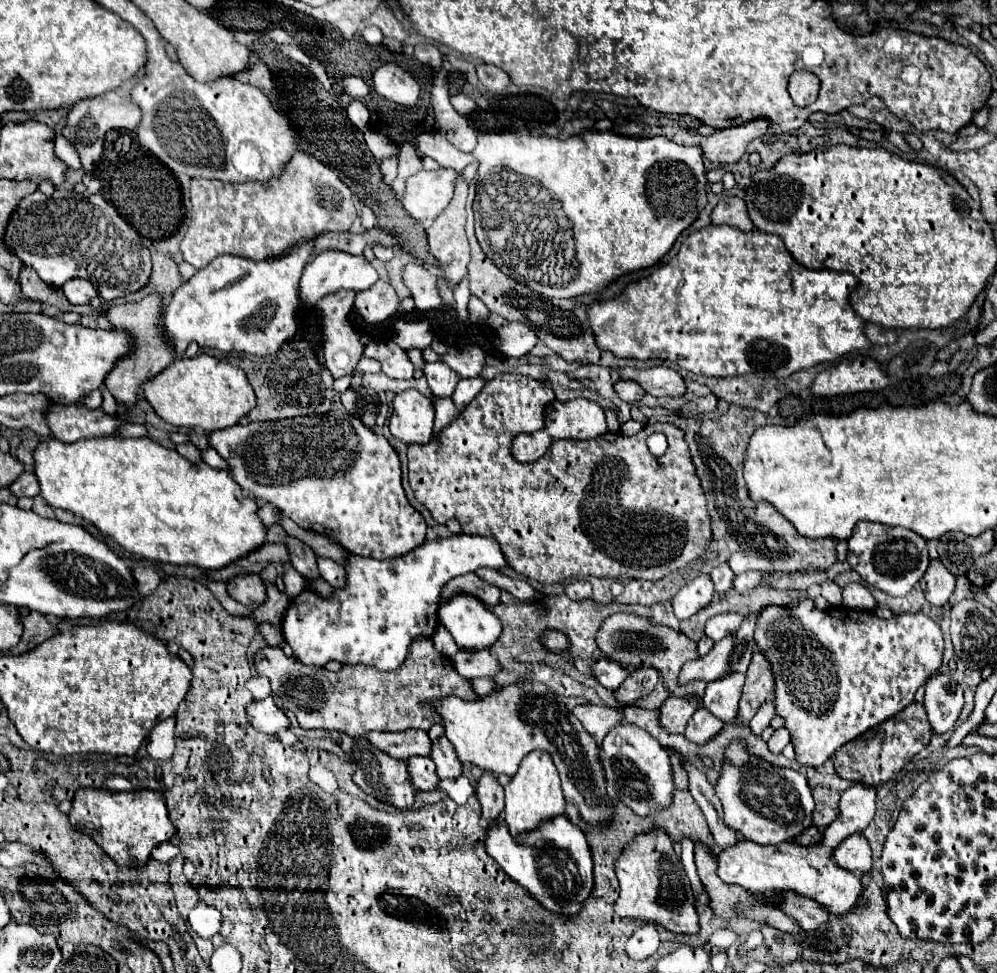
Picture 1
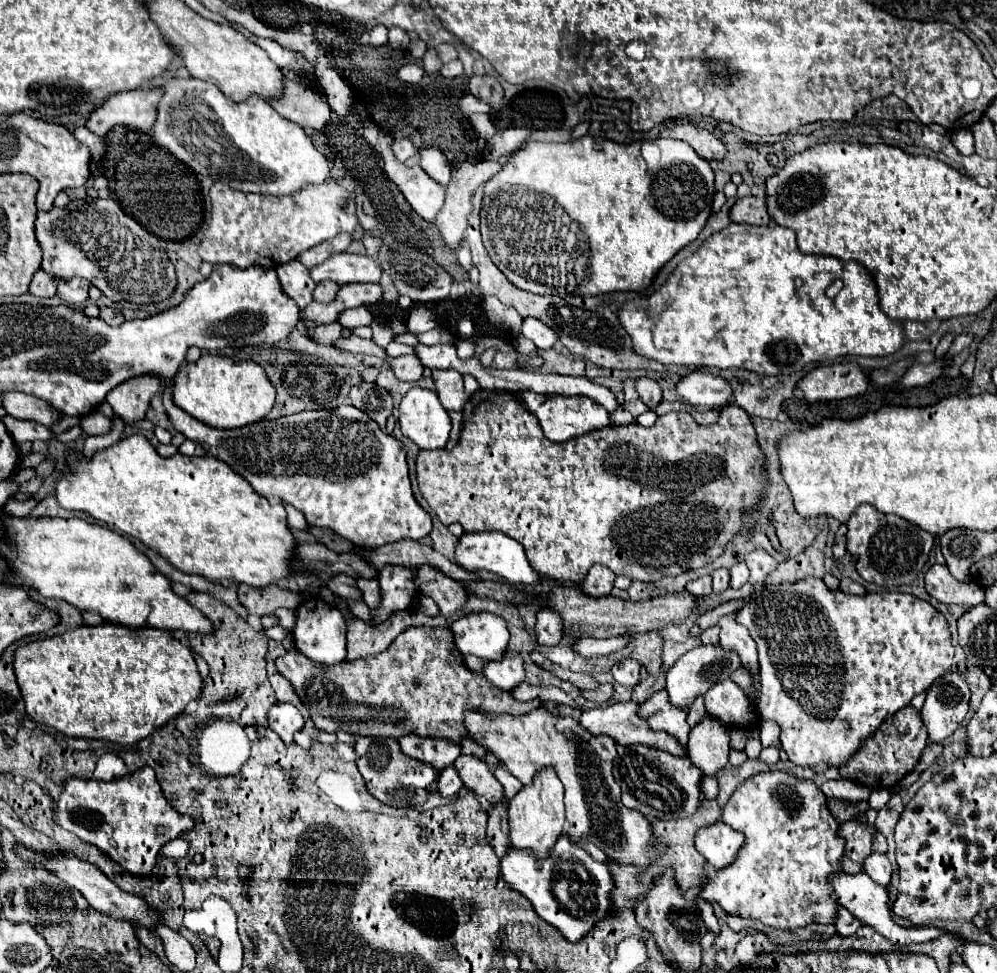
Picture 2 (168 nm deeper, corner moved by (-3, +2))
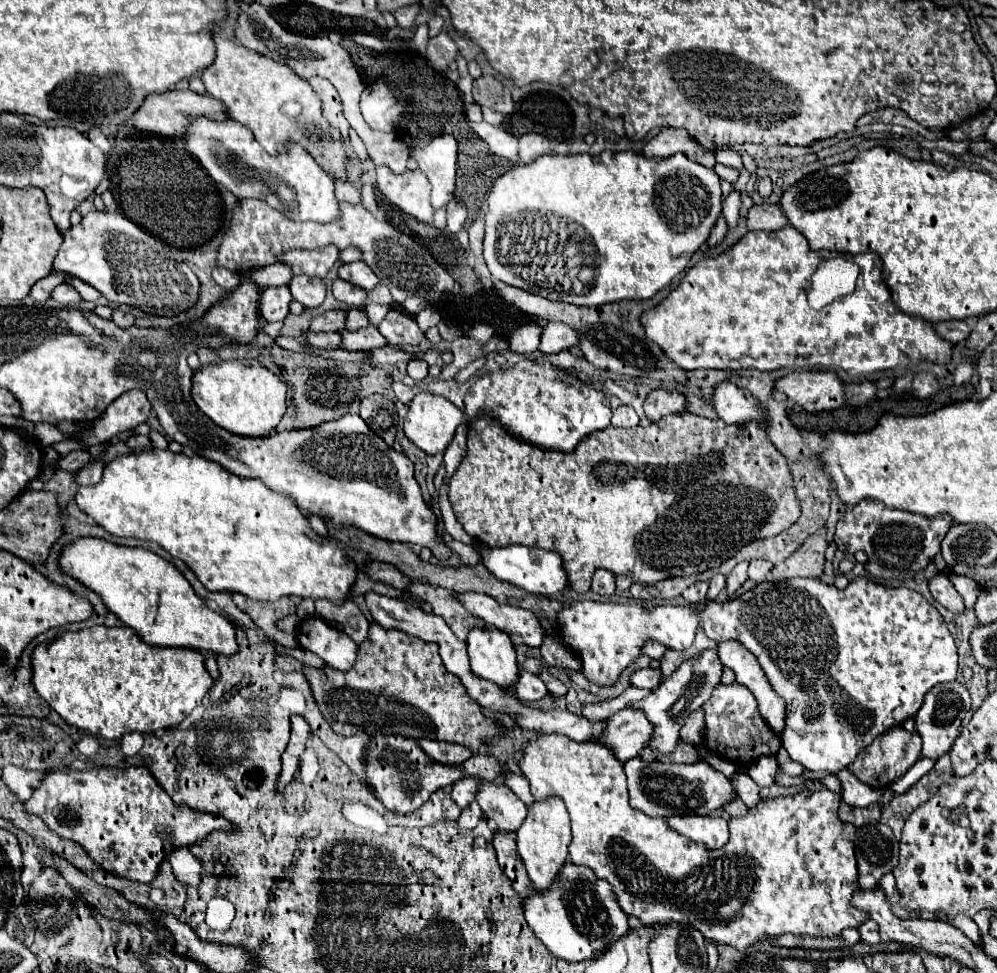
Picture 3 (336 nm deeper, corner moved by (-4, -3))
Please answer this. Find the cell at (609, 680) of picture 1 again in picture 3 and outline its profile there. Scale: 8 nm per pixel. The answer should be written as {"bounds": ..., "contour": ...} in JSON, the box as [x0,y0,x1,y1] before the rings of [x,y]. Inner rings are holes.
{"bounds":[629,668,661,690],"contour":[[[659,668],[635,670],[635,672],[629,676],[631,686],[635,686],[635,688],[647,688],[647,690],[655,690],[655,688],[659,686],[659,680],[661,680]]]}

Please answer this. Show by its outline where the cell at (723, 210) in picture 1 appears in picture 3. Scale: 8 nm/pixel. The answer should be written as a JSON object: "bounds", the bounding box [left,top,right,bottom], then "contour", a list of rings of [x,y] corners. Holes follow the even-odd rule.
{"bounds":[747,204,787,232],"contour":[[[755,204],[747,214],[747,230],[773,232],[787,226],[787,218],[777,204]]]}

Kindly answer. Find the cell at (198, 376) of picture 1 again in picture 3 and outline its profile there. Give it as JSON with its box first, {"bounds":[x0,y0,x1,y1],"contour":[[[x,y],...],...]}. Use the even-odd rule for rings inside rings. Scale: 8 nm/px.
{"bounds":[191,360,287,436],"contour":[[[241,360],[207,364],[193,372],[191,382],[191,398],[195,400],[197,408],[217,426],[239,436],[271,434],[285,412],[287,386],[257,360],[249,360],[249,364]]]}

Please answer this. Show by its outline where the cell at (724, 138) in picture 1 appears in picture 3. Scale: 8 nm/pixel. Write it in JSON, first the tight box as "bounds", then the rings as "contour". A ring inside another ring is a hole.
{"bounds":[643,128,715,168],"contour":[[[663,128],[643,150],[647,156],[653,158],[667,158],[677,152],[683,152],[689,160],[699,162],[703,166],[713,168],[715,166],[715,152],[701,148],[699,142],[695,142],[693,136],[689,136],[687,130],[681,128]]]}

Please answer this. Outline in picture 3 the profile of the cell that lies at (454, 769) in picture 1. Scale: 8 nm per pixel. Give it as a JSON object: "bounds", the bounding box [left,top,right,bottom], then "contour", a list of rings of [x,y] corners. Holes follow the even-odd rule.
{"bounds":[475,780,527,832],"contour":[[[479,780],[475,802],[481,806],[487,818],[495,820],[499,830],[515,832],[517,826],[521,826],[521,822],[525,820],[527,806],[503,784]]]}

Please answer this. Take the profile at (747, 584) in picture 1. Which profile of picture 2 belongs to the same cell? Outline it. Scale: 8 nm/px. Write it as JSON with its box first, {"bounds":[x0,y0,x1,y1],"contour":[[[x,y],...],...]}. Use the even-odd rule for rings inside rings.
{"bounds":[730,563,748,589],"contour":[[[736,563],[732,569],[730,569],[730,587],[732,589],[740,589],[744,583],[748,581],[748,567],[746,563]]]}

